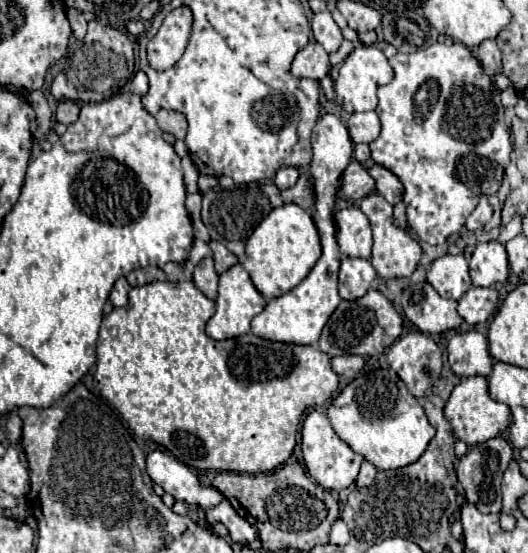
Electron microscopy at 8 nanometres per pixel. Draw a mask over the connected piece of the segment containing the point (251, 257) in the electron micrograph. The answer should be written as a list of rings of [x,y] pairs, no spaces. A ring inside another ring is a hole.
[[[294,203],[280,205],[272,209],[272,213],[250,235],[246,243],[244,269],[250,273],[256,289],[266,299],[274,299],[294,289],[314,267],[320,253],[320,237],[310,213]]]

